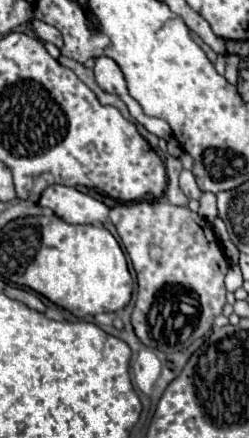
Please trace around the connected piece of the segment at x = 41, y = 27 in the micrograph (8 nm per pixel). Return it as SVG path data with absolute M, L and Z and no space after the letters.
M30 19L30 27L32 27L32 31L36 33L38 39L54 43L56 47L62 47L62 35L58 33L56 27L52 27L52 25L48 25L48 23L40 21L40 19Z

